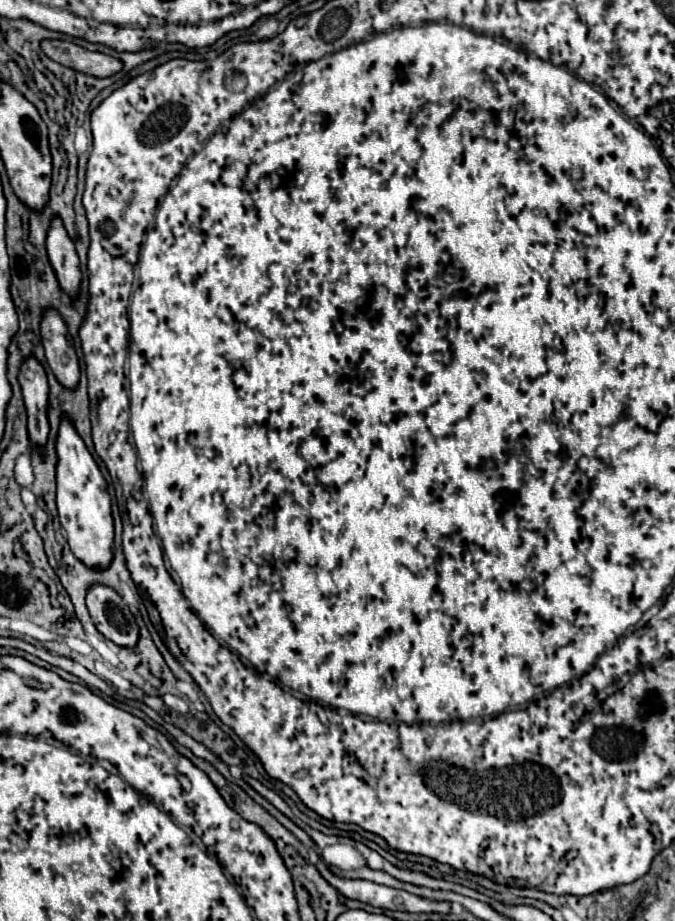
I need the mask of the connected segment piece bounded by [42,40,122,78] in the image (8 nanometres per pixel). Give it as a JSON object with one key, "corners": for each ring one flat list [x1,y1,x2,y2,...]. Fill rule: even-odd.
{"corners":[[44,40,42,50,54,62,96,78,108,78,122,70,122,62,118,58,84,50,82,46,76,46,66,40]]}

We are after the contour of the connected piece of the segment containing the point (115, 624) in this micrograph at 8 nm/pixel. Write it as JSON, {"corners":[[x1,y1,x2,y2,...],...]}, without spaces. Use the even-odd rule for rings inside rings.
{"corners":[[96,584,86,594,86,606,90,610,94,626,108,640,124,648,134,648,138,644,138,624,134,622,132,612,118,592,108,586]]}

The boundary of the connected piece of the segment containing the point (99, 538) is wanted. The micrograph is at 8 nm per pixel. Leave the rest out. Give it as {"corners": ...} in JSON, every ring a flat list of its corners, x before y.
{"corners":[[62,420,60,434,56,442,58,452,58,468,56,468,56,502,60,524,68,534,70,550,78,560,82,560,88,568,108,568,114,558,114,520,110,508,110,496,106,490,106,480,100,474,98,464,92,454,84,446,82,438,76,434,70,420]]}

